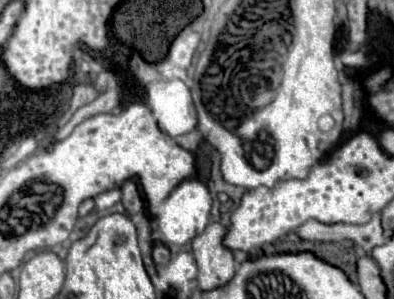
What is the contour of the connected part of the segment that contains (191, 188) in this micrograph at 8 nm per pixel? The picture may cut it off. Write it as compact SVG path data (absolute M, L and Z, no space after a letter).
M187 178L181 184L177 184L177 188L165 198L155 222L169 242L183 246L205 230L209 216L211 216L211 206L213 206L213 200L211 200L207 186L203 182L199 182L197 178Z

